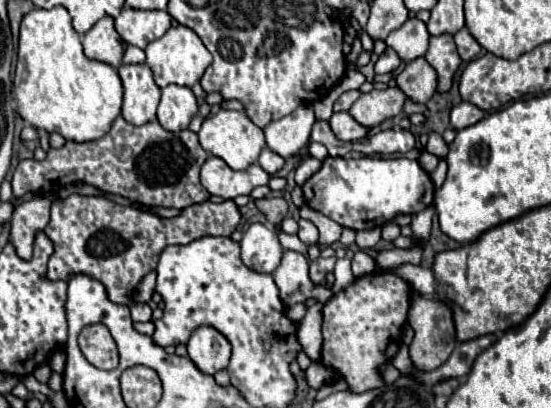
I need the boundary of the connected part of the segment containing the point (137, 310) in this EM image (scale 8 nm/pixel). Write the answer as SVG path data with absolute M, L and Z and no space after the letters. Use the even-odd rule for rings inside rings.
M135 303L129 309L133 321L151 321L151 307L147 303Z

